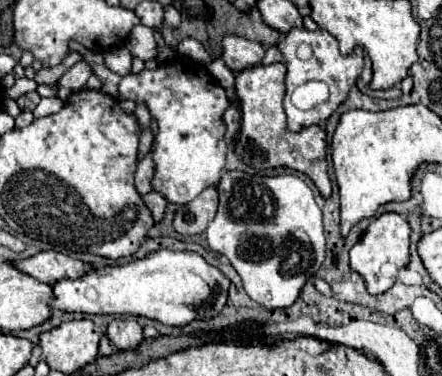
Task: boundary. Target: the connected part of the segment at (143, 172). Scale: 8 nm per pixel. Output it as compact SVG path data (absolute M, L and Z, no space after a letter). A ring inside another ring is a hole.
M151 145L151 151L141 159L137 173L135 173L135 187L141 195L145 195L153 189L153 185L151 185L153 171L155 171L155 167L153 167L153 145Z

